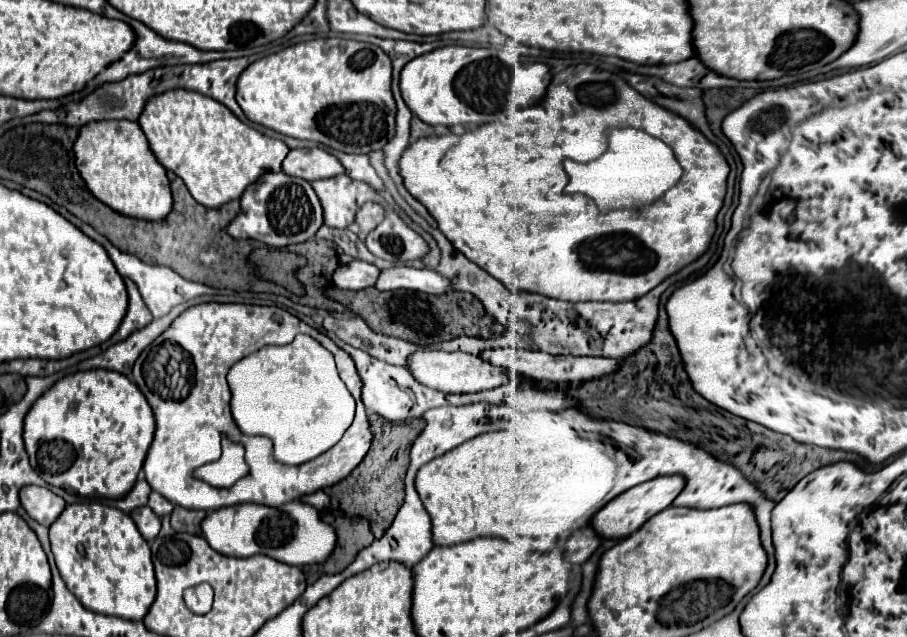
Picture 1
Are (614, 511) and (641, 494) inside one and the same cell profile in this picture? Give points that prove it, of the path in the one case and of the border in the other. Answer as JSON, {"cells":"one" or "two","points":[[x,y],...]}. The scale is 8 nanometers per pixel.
{"cells":"one","points":[[627,500]]}

